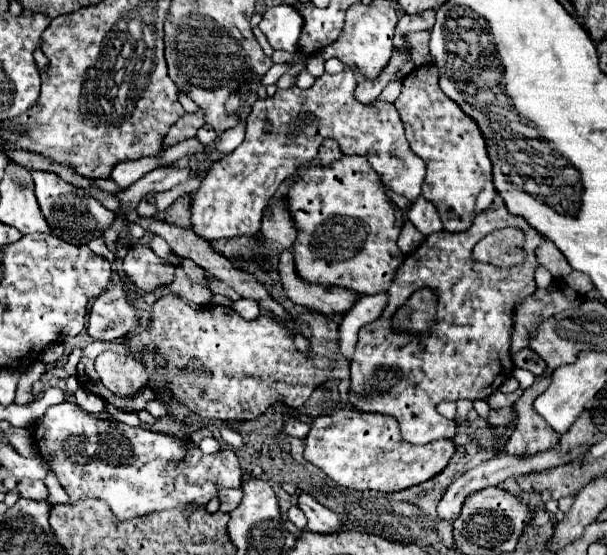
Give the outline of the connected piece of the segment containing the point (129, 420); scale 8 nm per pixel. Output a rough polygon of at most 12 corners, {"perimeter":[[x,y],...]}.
{"perimeter":[[105,403],[108,413],[96,414],[101,419],[111,415],[129,426],[141,425],[137,414],[120,412]]}

